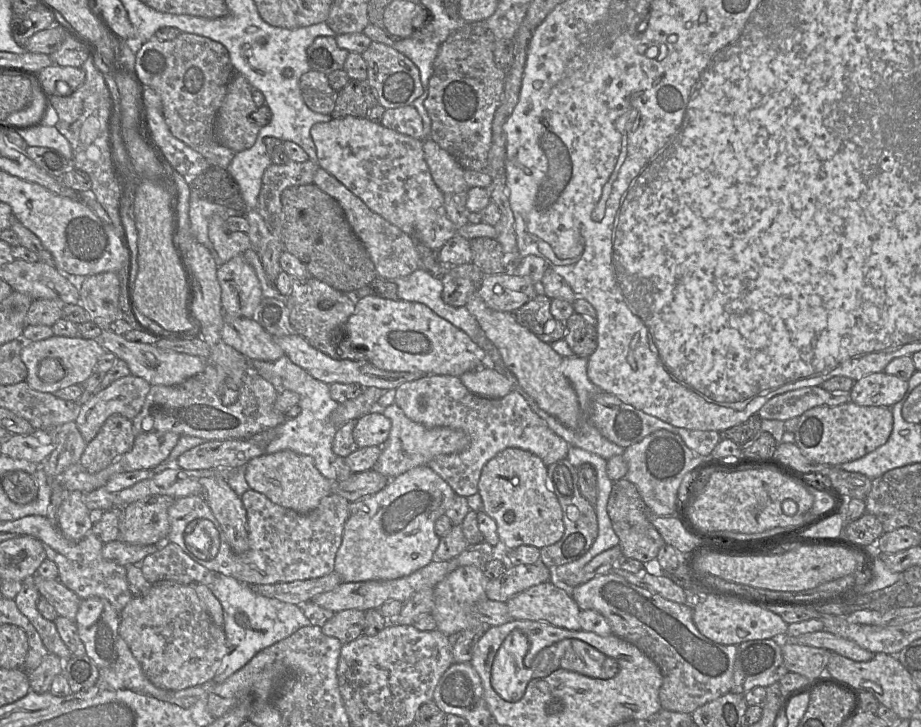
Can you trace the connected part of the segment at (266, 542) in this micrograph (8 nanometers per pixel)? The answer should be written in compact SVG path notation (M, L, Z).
M248 489L241 501L246 510L249 549L236 554L226 542L224 532L214 517L210 507L202 495L193 495L173 501L168 509L170 529L167 541L179 546L187 555L214 574L237 579L247 585L287 583L308 580L328 575L334 571L337 551L342 542L344 524L349 515L350 502L344 497L331 493L322 498L318 506L305 515L292 509L273 503L265 495Z

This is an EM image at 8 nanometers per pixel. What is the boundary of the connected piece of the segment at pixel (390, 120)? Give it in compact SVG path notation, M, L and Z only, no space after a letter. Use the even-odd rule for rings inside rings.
M413 105L386 109L381 124L421 141L428 139L425 138L421 116Z

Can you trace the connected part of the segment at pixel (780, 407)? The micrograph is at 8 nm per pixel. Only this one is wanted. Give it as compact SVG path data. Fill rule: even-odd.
M821 386L805 387L777 395L758 412L761 419L786 421L818 406L837 406L850 401L850 392L829 392Z

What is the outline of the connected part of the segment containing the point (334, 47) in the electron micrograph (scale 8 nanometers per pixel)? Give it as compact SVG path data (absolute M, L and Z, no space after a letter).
M319 36L307 48L307 62L310 69L325 75L344 68L349 52L337 45L335 37Z

